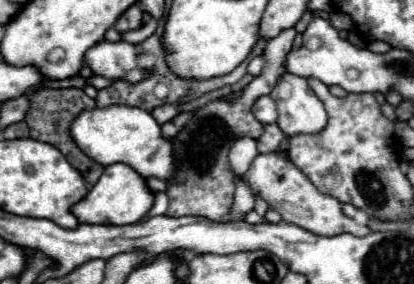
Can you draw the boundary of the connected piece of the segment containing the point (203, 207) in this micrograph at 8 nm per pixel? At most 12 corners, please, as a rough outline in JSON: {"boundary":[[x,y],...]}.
{"boundary":[[295,30],[267,42],[237,98],[197,108],[171,140],[165,216],[229,222],[229,148],[259,138],[251,106],[283,72]]}

